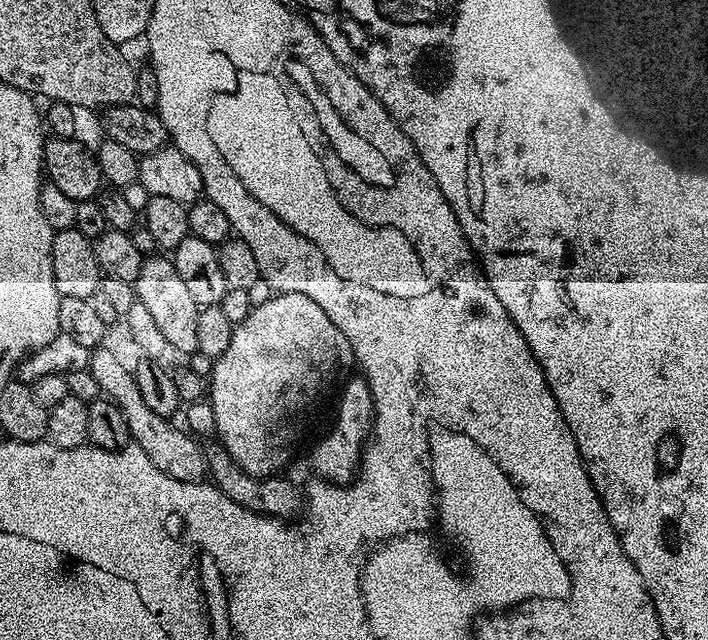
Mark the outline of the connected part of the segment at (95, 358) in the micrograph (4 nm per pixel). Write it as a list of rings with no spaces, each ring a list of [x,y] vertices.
[[[101,346],[91,353],[90,371],[94,374],[101,393],[122,410],[131,443],[146,450],[150,462],[154,462],[154,466],[158,466],[162,474],[170,474],[170,478],[178,478],[191,484],[205,479],[204,449],[198,443],[197,437],[189,434],[183,427],[175,428],[169,417],[154,414],[154,410],[150,410],[146,402],[142,402],[142,393],[138,391],[138,382],[129,365],[127,368],[108,346]]]

